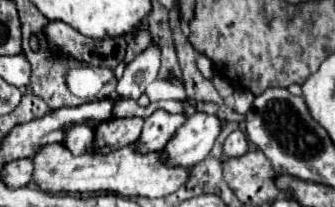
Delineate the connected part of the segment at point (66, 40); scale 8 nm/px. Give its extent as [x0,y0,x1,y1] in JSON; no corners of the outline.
[45,21,125,69]

